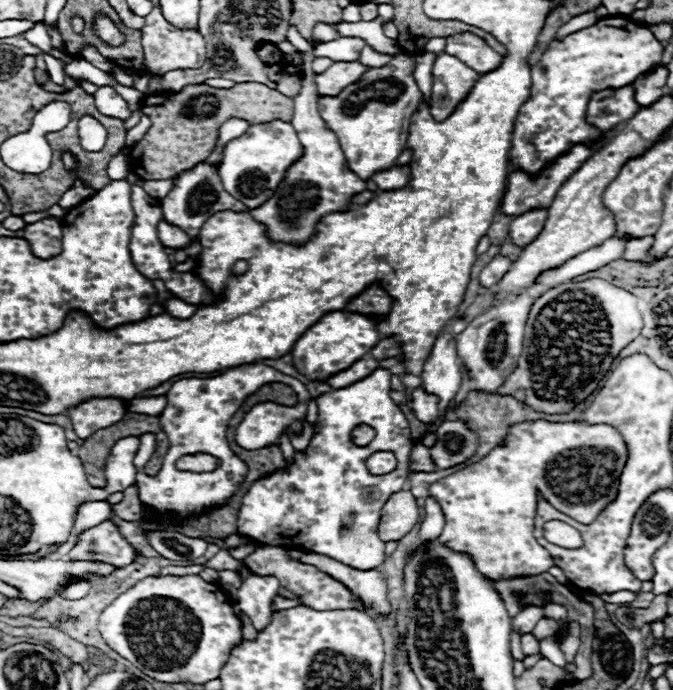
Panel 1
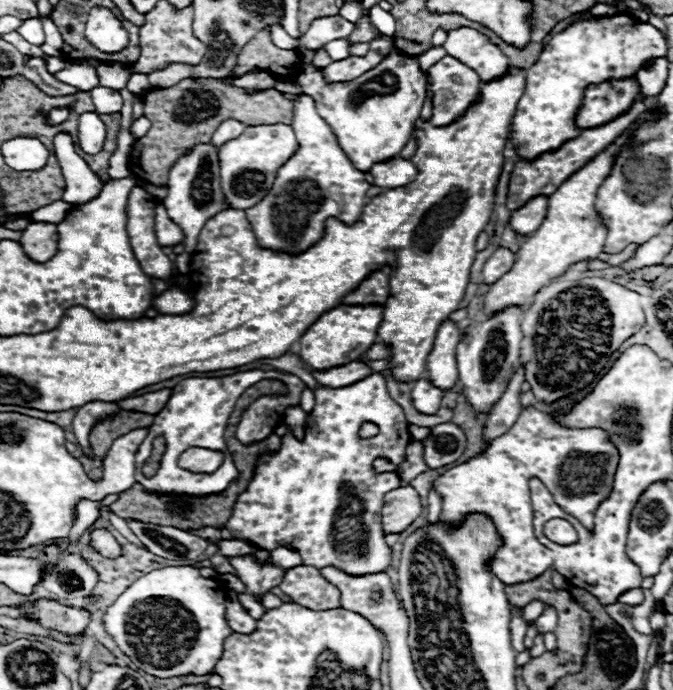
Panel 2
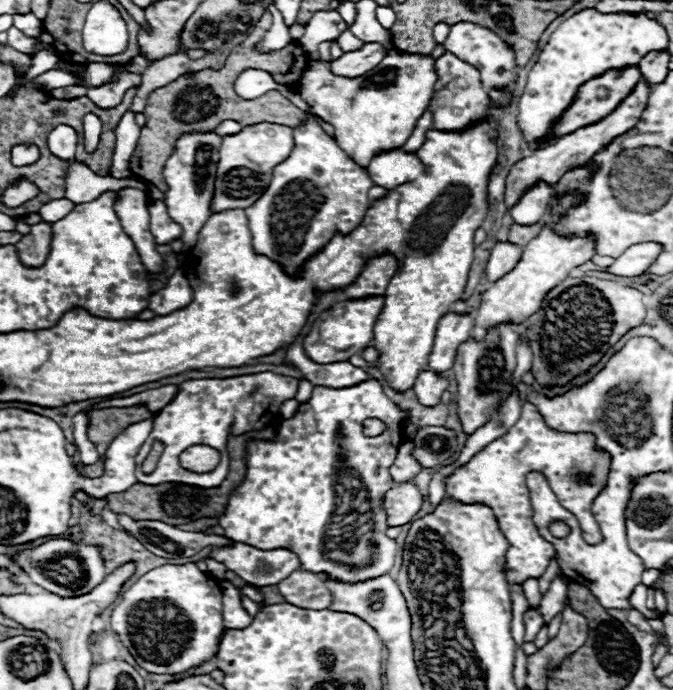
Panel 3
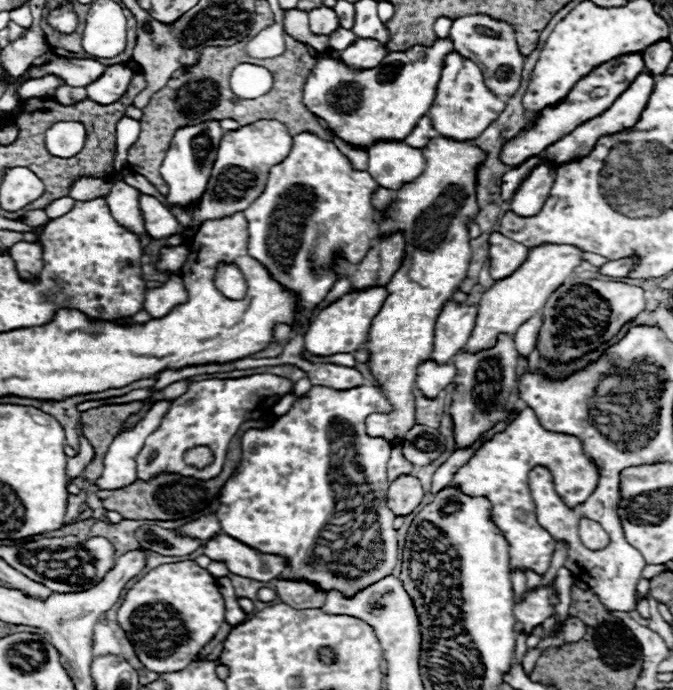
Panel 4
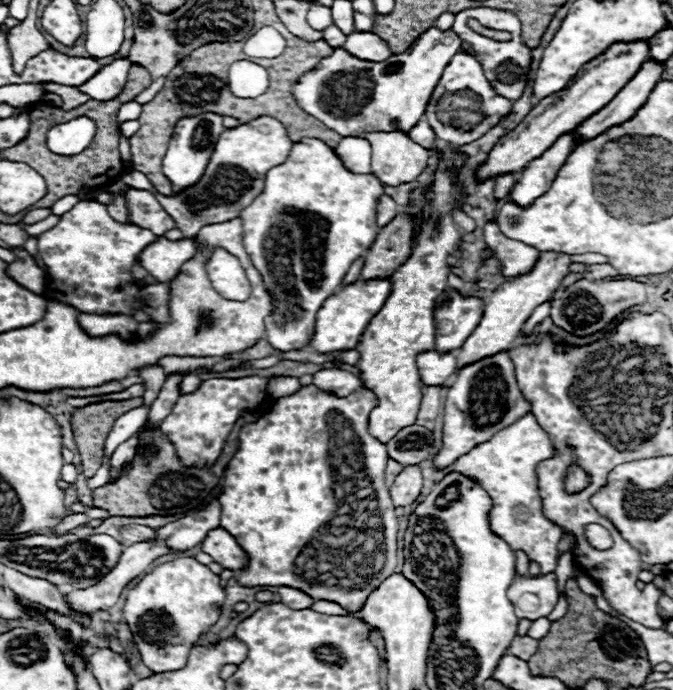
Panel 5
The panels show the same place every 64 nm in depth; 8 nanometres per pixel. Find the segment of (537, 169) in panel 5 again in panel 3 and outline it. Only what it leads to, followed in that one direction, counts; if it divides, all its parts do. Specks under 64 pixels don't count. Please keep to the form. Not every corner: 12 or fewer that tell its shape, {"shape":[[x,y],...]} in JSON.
{"shape":[[546,182],[524,192],[510,208],[518,224],[544,216],[552,186]]}

